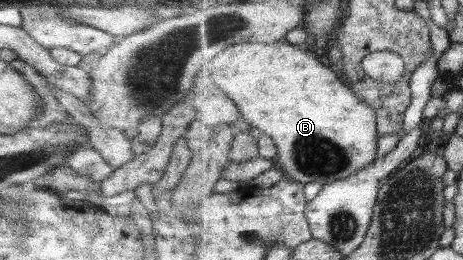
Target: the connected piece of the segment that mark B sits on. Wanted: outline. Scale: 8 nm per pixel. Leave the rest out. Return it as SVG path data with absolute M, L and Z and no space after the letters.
M285 40L275 42L274 44L262 44L259 42L233 44L230 48L226 48L224 52L220 52L220 54L214 58L212 78L209 78L208 82L227 89L230 98L238 104L238 108L243 114L242 121L244 125L259 128L275 140L278 147L278 154L276 156L277 165L287 172L288 177L298 182L304 184L321 182L323 186L326 186L326 184L346 178L355 172L366 170L366 168L377 159L376 152L378 152L378 137L380 136L377 126L377 112L374 110L374 107L366 102L362 102L362 100L358 98L358 95L352 90L352 87L348 84L346 78L341 75L338 68L324 66L322 60L316 58L314 54L300 50L298 45L290 44Z

